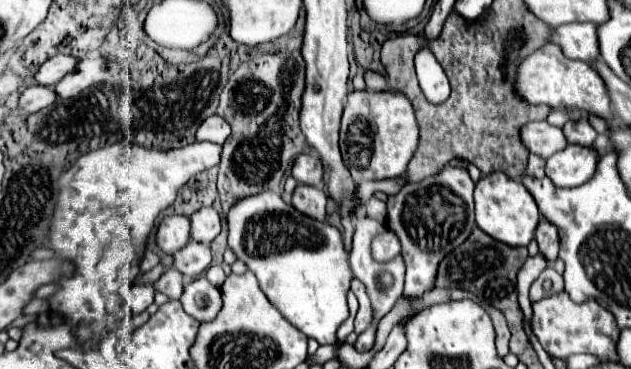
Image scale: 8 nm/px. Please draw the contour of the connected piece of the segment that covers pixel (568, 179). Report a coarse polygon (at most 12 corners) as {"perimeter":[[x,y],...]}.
{"perimeter":[[568,145],[546,159],[546,175],[560,187],[590,181],[594,147]]}

